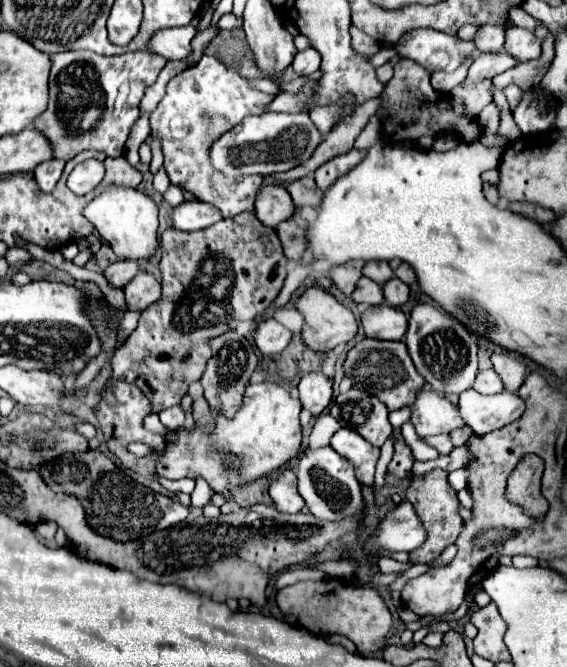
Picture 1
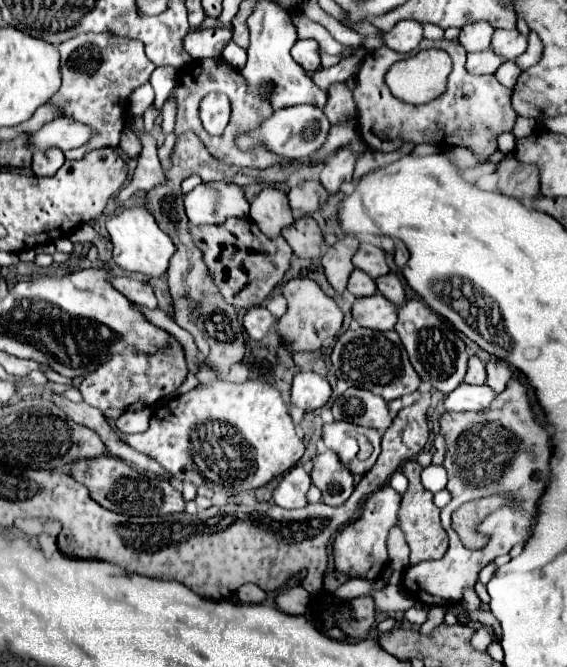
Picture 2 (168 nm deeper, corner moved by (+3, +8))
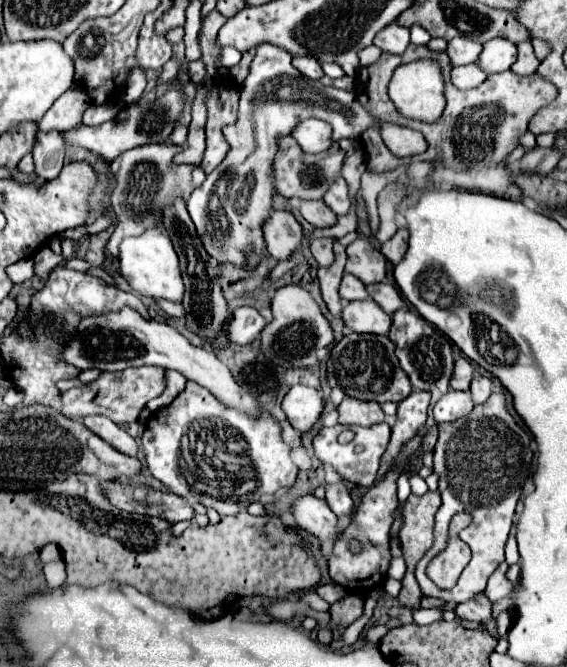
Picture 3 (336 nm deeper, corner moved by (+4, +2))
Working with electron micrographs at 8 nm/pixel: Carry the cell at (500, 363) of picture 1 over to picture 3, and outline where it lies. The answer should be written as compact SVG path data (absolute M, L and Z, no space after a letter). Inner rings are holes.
M478 375L474 381L472 381L472 387L470 387L470 393L474 397L474 403L486 403L486 399L492 395L496 383L492 381L492 377L488 375Z

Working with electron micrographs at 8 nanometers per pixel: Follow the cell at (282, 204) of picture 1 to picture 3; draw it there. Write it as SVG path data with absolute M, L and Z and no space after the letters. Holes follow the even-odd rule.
M272 211L270 217L264 221L262 231L264 231L268 253L276 261L288 259L292 251L300 247L302 227L288 211Z

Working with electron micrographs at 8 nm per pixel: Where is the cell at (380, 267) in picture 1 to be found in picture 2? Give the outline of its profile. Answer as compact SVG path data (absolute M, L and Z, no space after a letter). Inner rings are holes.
M361 243L359 251L353 255L353 265L361 271L365 271L369 277L377 279L381 275L389 273L389 267L385 263L385 253L373 243Z

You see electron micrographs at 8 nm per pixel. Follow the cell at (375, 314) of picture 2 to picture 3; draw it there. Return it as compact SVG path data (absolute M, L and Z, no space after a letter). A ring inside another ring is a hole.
M374 299L346 303L342 319L354 333L388 333L392 325L392 317Z

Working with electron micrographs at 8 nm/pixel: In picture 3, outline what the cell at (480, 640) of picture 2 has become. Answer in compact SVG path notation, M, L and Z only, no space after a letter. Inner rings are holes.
M502 611L496 619L496 633L498 637L506 637L508 633L508 627L510 627L510 621L512 621L512 615L508 611Z

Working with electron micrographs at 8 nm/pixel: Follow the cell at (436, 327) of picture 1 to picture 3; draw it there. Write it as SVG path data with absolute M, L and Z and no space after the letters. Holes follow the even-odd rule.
M408 309L396 311L392 315L392 321L394 323L390 327L390 339L396 345L396 355L400 359L402 369L410 377L412 387L444 395L450 387L450 375L454 373L454 355L448 337L434 325L430 325L426 319L422 319L418 313L412 313Z

